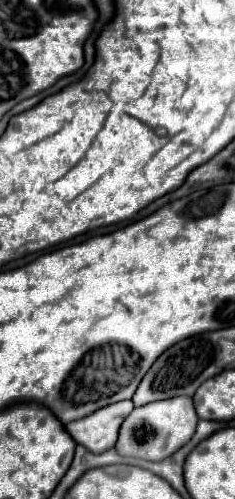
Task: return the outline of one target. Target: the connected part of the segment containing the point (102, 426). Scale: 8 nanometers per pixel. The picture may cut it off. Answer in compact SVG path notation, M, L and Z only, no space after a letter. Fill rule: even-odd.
M119 401L115 405L107 405L107 409L99 409L99 413L91 413L91 417L71 421L65 429L77 445L83 445L91 453L103 453L115 445L119 425L131 409L135 409L133 401Z

